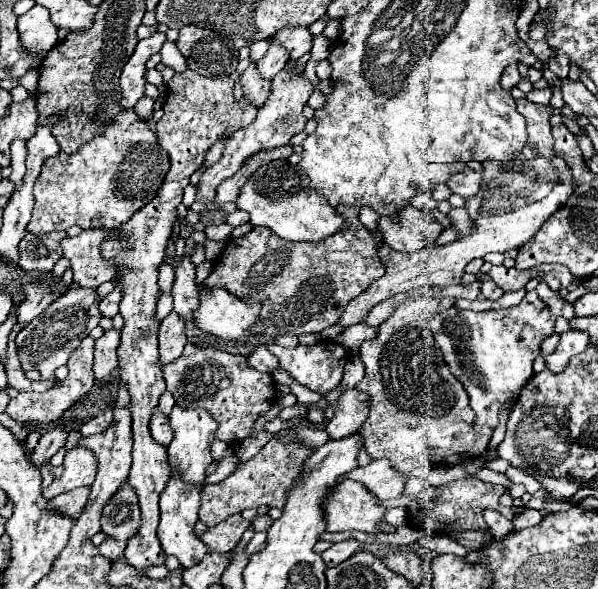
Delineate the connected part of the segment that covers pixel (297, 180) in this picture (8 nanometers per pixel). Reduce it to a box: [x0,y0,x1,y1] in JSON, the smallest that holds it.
[235,161,345,241]

